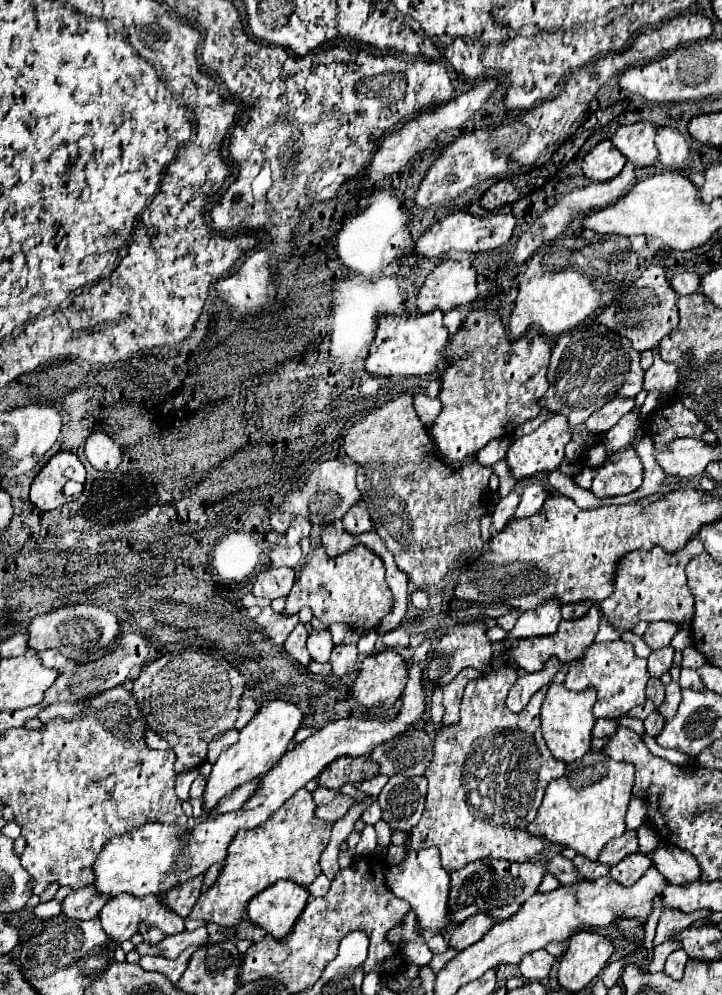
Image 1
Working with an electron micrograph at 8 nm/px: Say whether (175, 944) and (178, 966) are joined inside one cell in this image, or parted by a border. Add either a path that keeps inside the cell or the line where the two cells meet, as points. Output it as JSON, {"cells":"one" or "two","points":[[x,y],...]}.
{"cells":"two","points":[[156,955],[174,960],[188,947],[198,946],[199,948]]}

